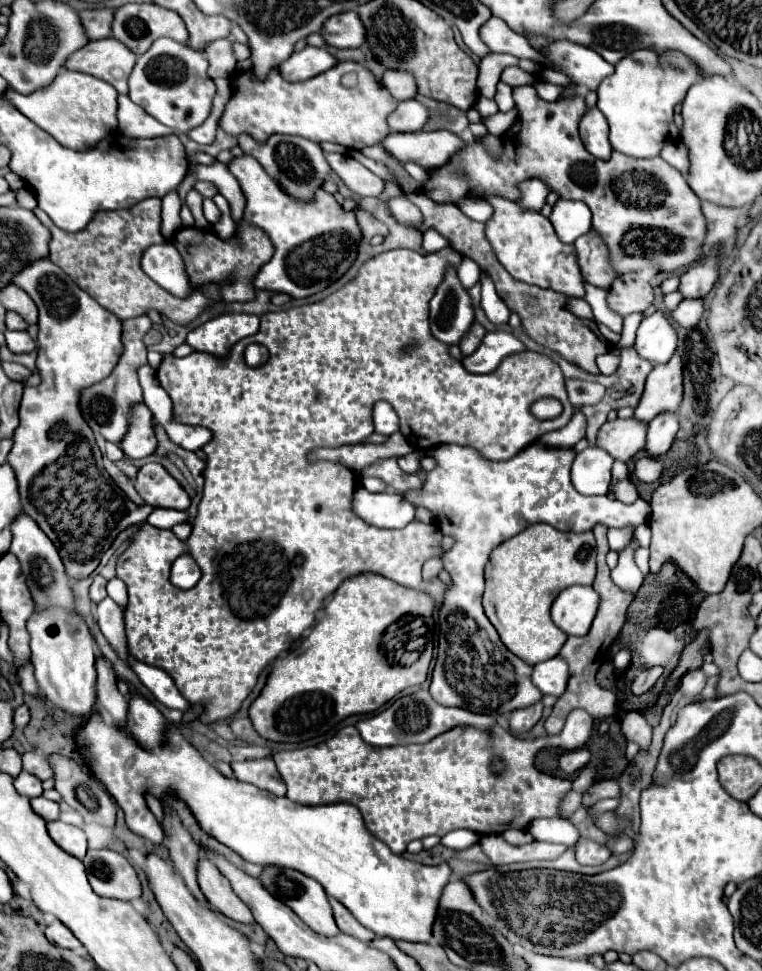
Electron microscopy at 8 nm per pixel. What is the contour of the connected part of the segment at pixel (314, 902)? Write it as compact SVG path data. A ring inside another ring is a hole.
M265 867L265 871L261 873L261 883L269 889L269 893L273 897L281 897L281 901L291 907L315 933L319 935L335 935L339 929L337 929L337 923L333 921L333 913L331 913L331 905L327 901L327 893L325 889L311 877L303 875L303 873L297 873L293 869L283 869L283 867Z

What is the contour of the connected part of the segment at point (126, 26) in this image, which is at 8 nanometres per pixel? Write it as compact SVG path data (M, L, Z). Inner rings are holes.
M127 3L123 7L117 9L115 13L115 21L113 21L113 37L119 39L121 43L125 43L133 53L141 55L145 53L151 43L159 37L169 37L169 39L175 39L179 43L187 43L189 39L189 31L183 23L183 19L179 17L179 13L171 11L171 9L165 9L165 7L159 7L155 3Z

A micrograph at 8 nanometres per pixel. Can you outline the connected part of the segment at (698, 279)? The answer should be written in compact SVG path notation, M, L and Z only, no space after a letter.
M697 263L689 267L681 275L681 285L679 291L685 295L685 299L695 299L695 297L705 297L713 285L719 279L719 267L715 263Z

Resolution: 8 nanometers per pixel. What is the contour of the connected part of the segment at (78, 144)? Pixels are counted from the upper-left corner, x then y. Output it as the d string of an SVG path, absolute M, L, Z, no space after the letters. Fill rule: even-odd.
M67 71L59 75L49 87L37 89L29 95L21 95L15 89L7 89L5 97L11 105L15 105L27 119L31 119L35 125L39 125L43 131L47 131L51 137L55 137L63 147L85 151L103 137L107 137L111 131L117 129L117 91L113 85L109 85L103 79L79 73L79 71Z

